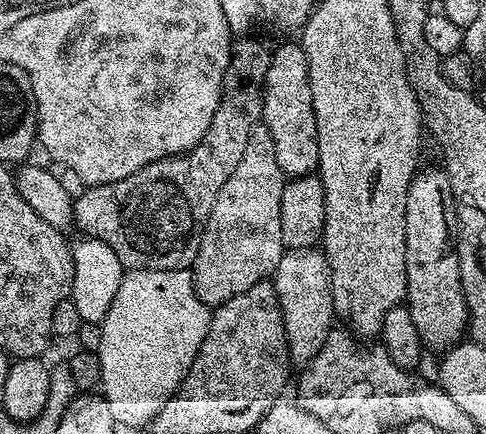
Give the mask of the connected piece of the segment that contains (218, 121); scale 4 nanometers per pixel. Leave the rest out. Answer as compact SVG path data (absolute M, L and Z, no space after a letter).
M242 35L231 44L230 62L224 71L218 110L196 147L177 157L160 159L157 165L144 167L128 175L128 179L89 186L79 197L74 198L74 225L79 229L79 234L108 243L127 270L190 269L193 266L204 219L210 214L212 203L216 203L220 187L228 183L232 171L236 171L240 159L244 159L244 147L248 147L248 135L252 135L252 127L262 121L262 87L268 75L271 50L266 49L265 43L256 38L254 35Z

